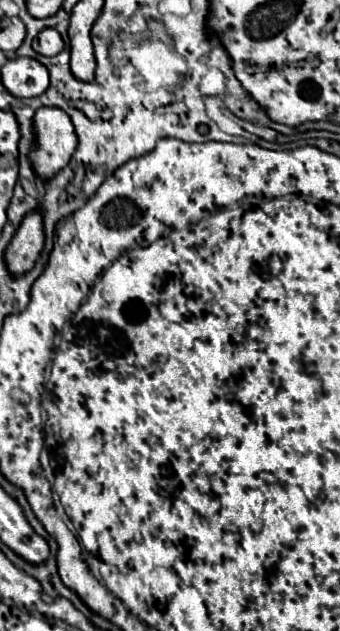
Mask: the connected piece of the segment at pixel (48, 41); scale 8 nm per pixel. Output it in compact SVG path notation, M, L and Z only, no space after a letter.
M46 28L46 30L42 30L42 32L34 38L32 48L34 48L38 54L42 54L42 56L56 56L58 52L62 52L64 42L62 42L62 36L60 36L58 30Z

